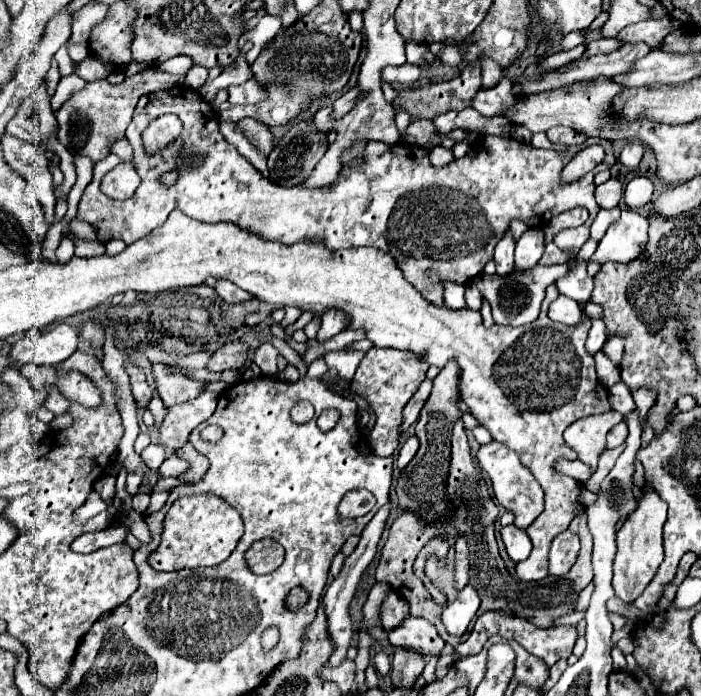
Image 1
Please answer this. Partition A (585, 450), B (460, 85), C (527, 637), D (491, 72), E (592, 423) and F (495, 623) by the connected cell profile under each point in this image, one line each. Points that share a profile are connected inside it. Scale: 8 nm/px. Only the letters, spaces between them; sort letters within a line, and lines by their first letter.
A E
B
C F
D

